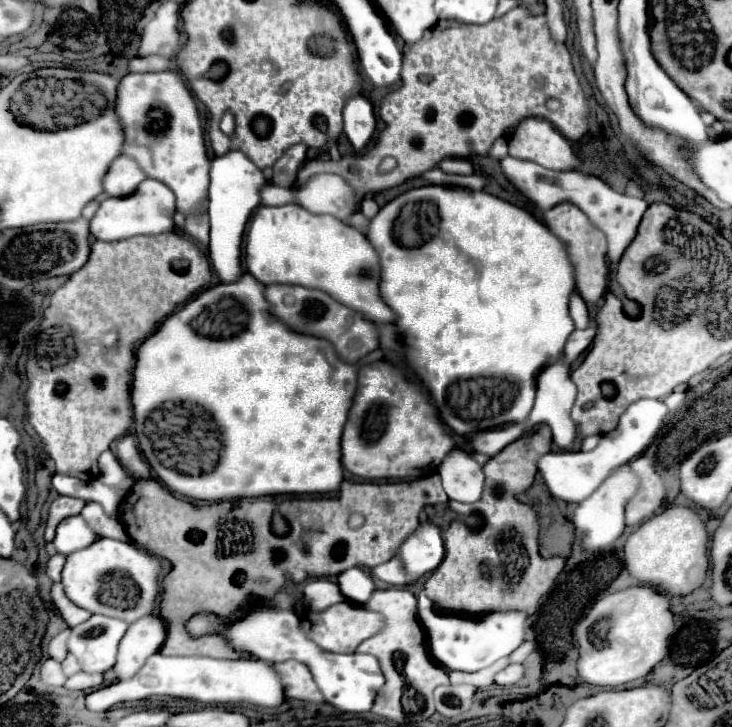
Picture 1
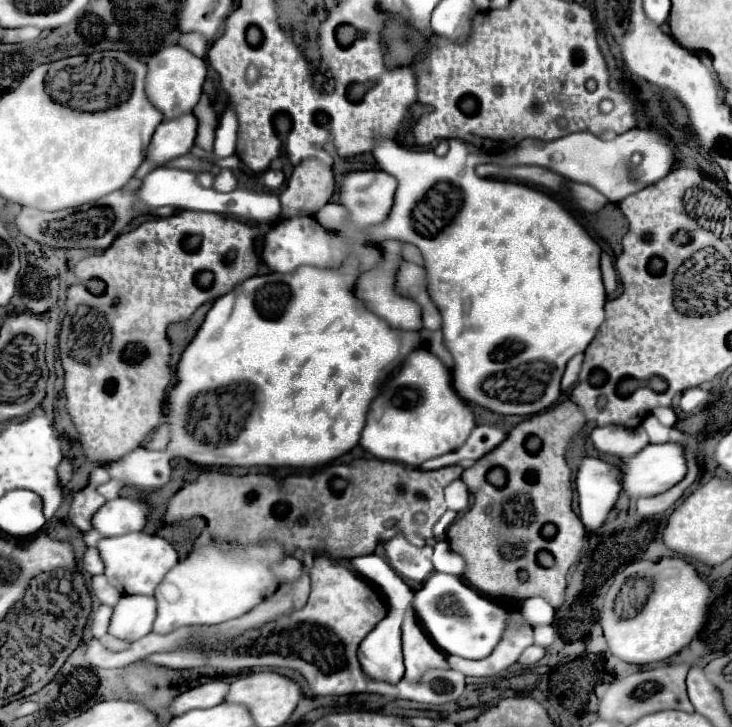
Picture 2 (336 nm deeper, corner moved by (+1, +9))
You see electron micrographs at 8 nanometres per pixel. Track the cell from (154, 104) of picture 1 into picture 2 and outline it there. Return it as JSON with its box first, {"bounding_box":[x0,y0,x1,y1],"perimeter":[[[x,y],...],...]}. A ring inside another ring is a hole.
{"bounding_box":[145,45,207,121],"perimeter":[[[171,45],[153,53],[147,61],[147,67],[149,69],[147,69],[147,79],[145,79],[145,93],[151,105],[163,113],[165,121],[191,113],[201,97],[201,87],[207,75],[205,61],[195,57],[187,49],[181,49],[179,45]]]}

